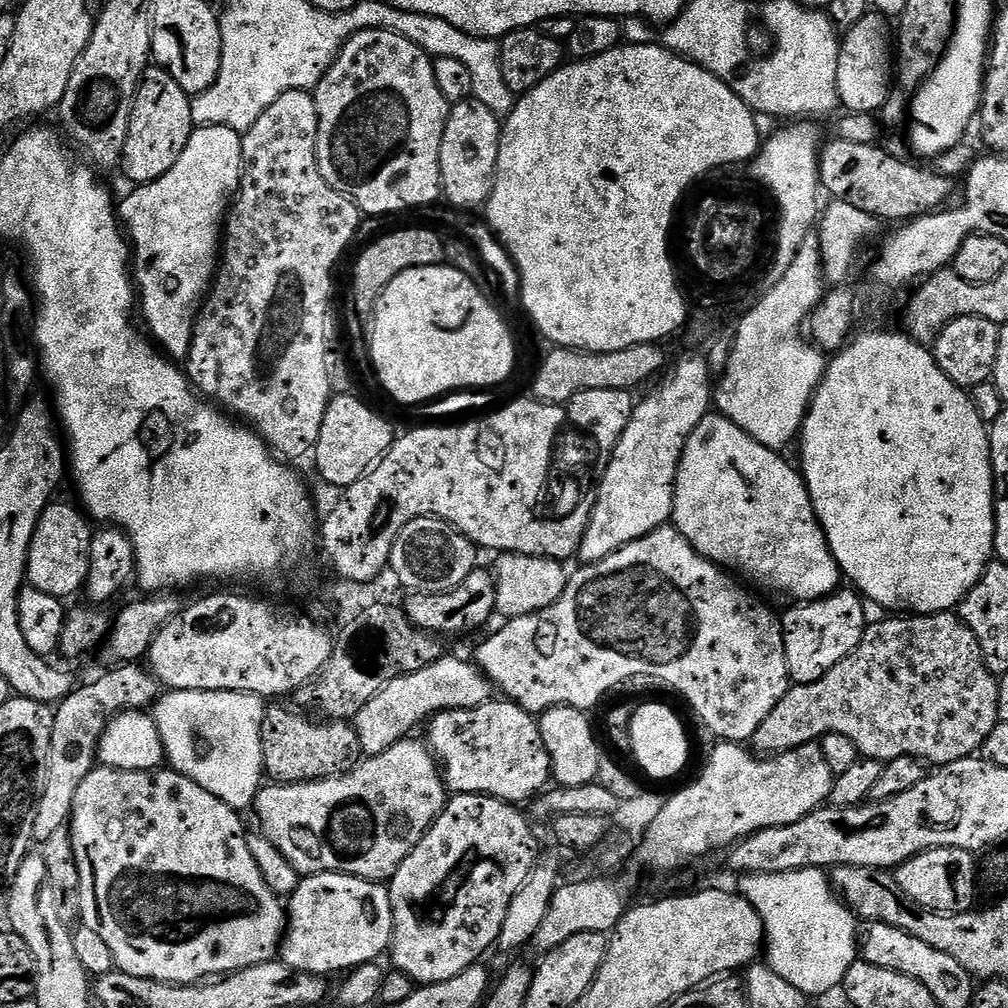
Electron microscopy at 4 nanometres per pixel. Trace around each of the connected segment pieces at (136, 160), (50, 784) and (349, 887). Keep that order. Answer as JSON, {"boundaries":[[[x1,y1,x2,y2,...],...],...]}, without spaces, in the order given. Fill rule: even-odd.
{"boundaries":[[[149,66,144,71,138,86,130,118,128,141,122,157,122,169,124,168,125,174,133,180,133,185,149,184,162,178,162,174,166,174,166,170,170,170,170,166,178,162,182,150,186,150,186,142,194,127,192,101,193,97,189,96,186,90,182,90,182,86,174,82,174,78,170,78,165,68]],[[121,663,108,669,110,670,105,676,100,676,89,684,81,683,72,689,66,699,55,705,56,717,50,738,52,749,48,759,46,790,42,790,32,831,32,839,37,845,44,845,57,829,69,826,74,794,78,794,82,778,86,778,86,774,90,774,93,768,97,767,100,739,104,737,108,721,121,712,151,709,162,695,160,681,147,667,139,663]],[[319,872,313,876,304,876,301,879,298,890,293,892,286,904,286,931,284,934,284,943,282,945,282,959,286,966,290,966,299,972,309,972,315,976,325,978,331,977,331,972,340,972,339,974,347,974,353,968,370,964,381,959,380,955,387,953,392,947,392,935,394,934,394,910,390,902,390,894,387,887,383,883,374,880,363,880,357,876,350,874,342,874,341,872]]]}

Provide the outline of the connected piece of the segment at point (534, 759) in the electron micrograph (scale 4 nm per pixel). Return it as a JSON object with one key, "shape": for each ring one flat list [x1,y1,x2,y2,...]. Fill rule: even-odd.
{"shape":[[493,698,477,708,440,712,427,728,427,739,446,769,449,793,493,796,520,806,523,800,541,795,553,779,552,758,542,742,537,717,507,698]]}

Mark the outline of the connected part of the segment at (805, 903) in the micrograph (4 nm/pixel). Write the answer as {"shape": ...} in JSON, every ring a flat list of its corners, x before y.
{"shape":[[822,868,739,877,739,895,756,907,764,923,766,963,806,998,824,996,841,987,846,970,858,959,858,917,836,895,829,873]]}

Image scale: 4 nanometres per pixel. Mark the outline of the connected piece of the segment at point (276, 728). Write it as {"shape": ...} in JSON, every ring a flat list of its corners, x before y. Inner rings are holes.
{"shape":[[283,703,267,709,262,722,262,758,269,781,278,784,305,784,308,780,325,780,331,776,341,776,343,772,354,770,361,762,360,738,355,727,346,720,317,718,295,707,283,708]]}

